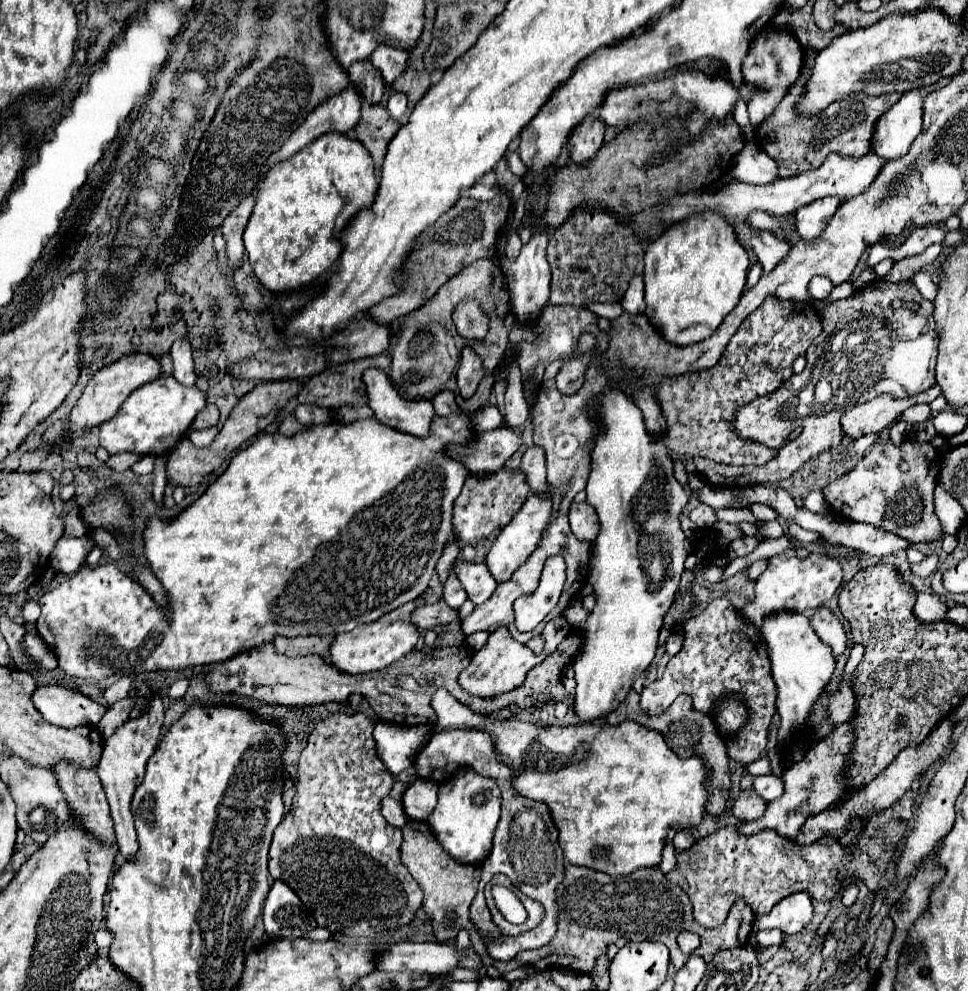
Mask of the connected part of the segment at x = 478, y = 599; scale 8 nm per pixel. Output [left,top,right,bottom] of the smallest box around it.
[452,559,498,605]

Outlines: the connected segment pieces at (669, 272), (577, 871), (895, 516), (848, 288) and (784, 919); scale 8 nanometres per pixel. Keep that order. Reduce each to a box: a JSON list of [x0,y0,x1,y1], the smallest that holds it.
[[644,211,748,347],[480,865,754,973],[822,439,940,543],[824,279,856,301],[758,891,812,935]]

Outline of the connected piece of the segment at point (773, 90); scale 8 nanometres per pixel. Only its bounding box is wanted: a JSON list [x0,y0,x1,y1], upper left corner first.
[742,27,804,127]

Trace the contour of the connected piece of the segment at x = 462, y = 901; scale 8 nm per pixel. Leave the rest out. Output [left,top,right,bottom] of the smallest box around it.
[400,819,480,943]

